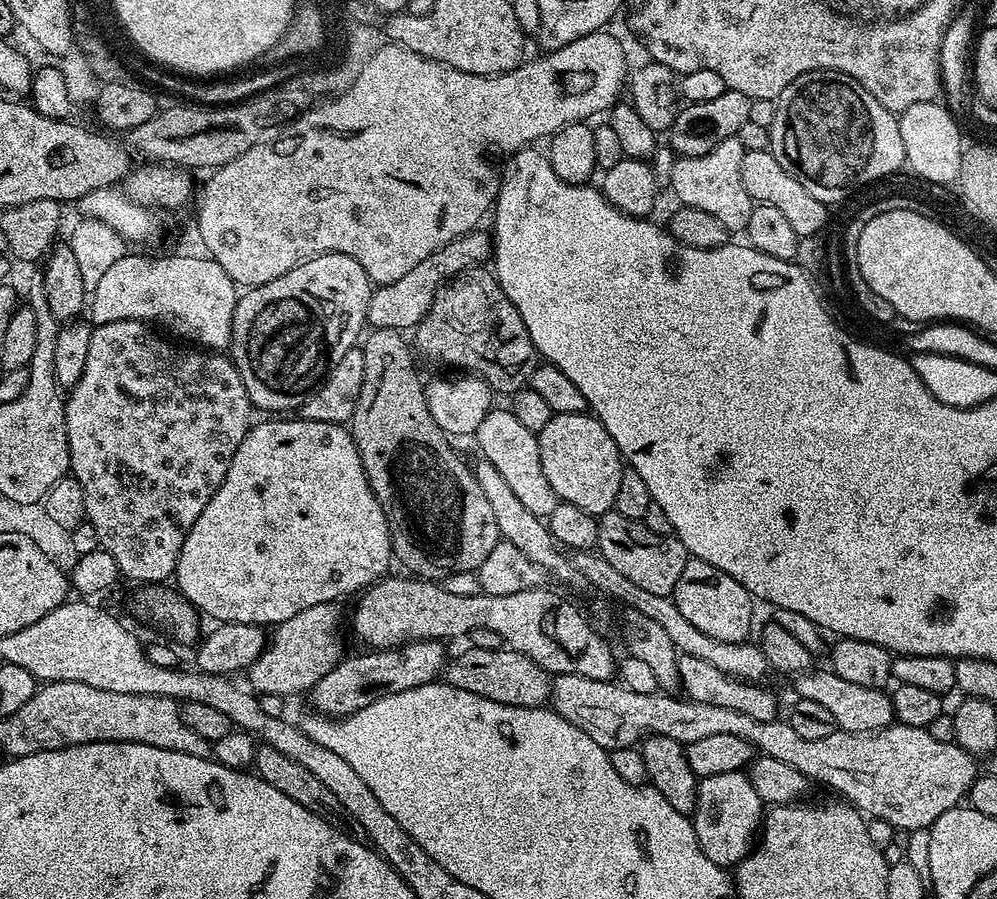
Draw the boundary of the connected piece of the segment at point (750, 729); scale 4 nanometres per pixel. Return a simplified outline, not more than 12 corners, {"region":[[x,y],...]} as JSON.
{"region":[[578,674],[550,707],[609,753],[738,734],[865,817],[929,829],[977,757],[928,729],[783,719]]}

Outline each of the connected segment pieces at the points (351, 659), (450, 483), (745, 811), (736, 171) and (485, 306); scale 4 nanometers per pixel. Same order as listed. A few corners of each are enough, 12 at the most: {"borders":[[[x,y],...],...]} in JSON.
{"borders":[[[439,640],[345,655],[313,686],[321,717],[435,684]],[[363,337],[350,431],[395,559],[436,582],[502,537],[413,349]],[[743,771],[699,781],[690,817],[712,865],[752,851],[766,805]],[[742,142],[673,162],[670,192],[729,233],[750,222]],[[484,266],[437,291],[419,355],[525,387],[538,353]]]}

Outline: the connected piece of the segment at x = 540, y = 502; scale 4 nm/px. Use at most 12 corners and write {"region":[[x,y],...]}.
{"region":[[507,407],[474,437],[530,514],[558,503],[542,470],[540,437]]}

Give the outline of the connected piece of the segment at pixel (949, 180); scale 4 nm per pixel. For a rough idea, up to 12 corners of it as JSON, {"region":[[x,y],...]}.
{"region":[[914,102],[898,119],[907,171],[926,182],[960,178],[952,109]]}

